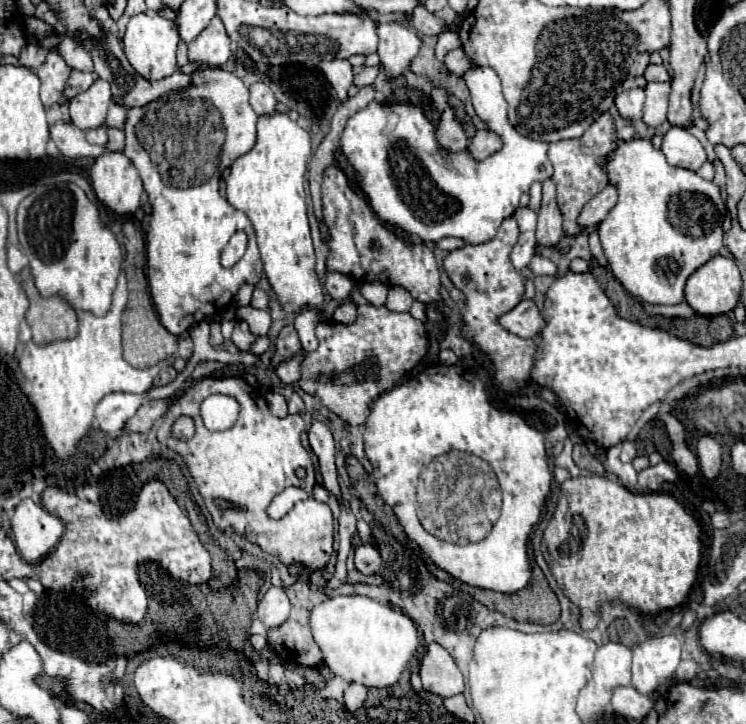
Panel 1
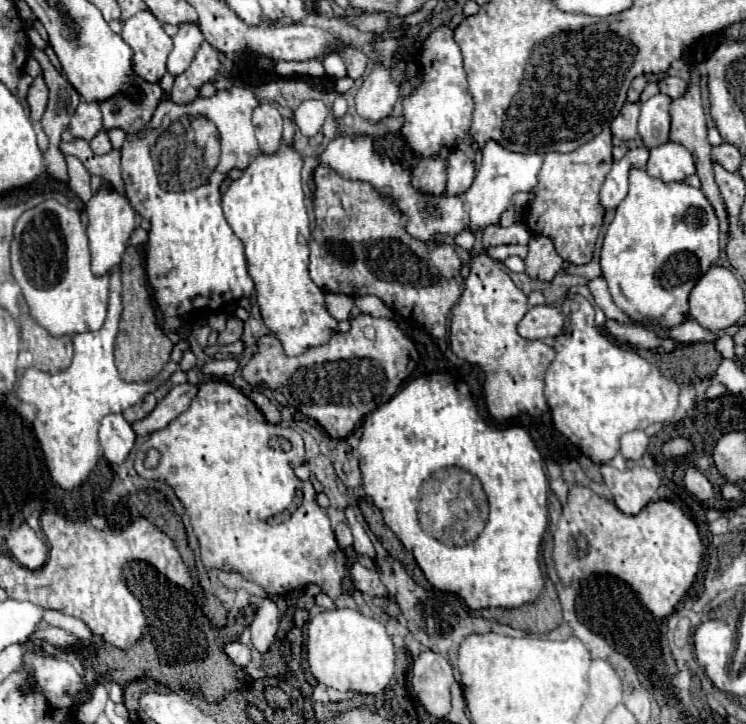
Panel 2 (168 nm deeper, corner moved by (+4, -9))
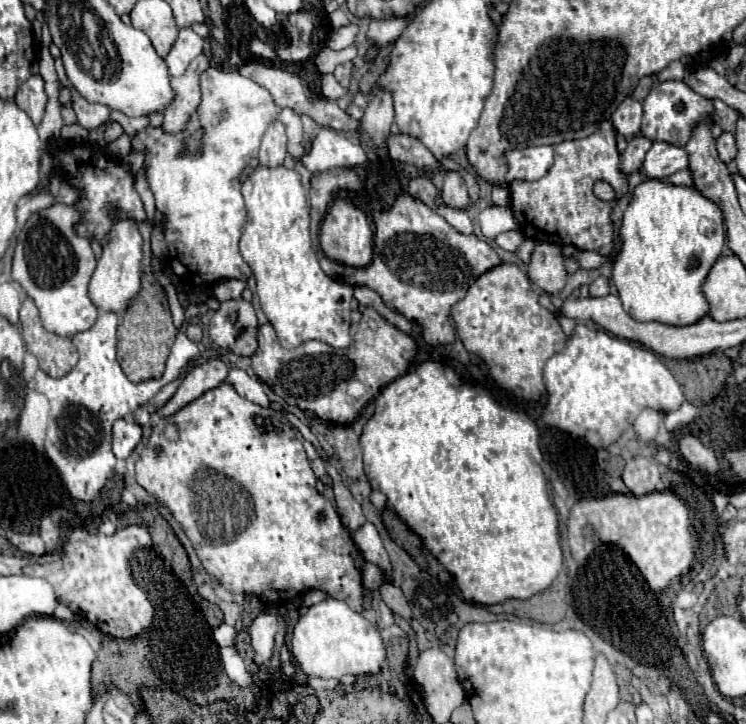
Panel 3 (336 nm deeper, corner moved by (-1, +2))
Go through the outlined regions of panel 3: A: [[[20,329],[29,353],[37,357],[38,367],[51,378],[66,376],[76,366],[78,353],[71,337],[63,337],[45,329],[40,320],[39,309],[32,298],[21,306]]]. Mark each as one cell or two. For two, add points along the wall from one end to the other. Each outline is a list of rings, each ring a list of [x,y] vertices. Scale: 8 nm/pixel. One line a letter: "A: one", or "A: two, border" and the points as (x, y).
A: one

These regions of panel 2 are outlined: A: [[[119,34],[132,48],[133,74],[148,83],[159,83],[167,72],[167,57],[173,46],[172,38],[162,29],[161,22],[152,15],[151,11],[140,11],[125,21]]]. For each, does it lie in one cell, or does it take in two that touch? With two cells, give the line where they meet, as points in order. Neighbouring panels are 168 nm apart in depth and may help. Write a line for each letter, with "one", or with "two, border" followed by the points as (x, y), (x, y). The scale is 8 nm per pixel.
A: one

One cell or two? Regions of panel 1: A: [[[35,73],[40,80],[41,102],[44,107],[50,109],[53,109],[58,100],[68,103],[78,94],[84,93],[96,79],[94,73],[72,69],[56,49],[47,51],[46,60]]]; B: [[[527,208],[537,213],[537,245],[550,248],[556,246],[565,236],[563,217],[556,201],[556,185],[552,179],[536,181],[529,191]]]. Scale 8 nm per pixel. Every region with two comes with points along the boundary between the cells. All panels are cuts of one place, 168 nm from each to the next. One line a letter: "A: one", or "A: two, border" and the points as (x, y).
A: two, border (73, 69), (69, 73), (60, 94), (62, 99)
B: two, border (541, 181), (540, 206), (536, 212)

